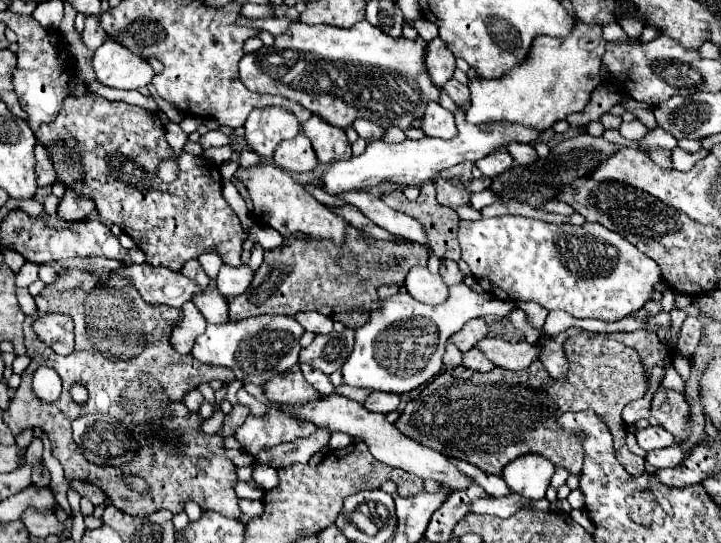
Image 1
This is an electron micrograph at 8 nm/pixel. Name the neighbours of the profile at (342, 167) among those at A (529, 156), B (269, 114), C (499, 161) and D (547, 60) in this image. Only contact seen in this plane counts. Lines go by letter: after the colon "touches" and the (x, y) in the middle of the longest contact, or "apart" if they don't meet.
A: touches (519, 142)
B: apart
C: touches (485, 156)
D: touches (500, 126)

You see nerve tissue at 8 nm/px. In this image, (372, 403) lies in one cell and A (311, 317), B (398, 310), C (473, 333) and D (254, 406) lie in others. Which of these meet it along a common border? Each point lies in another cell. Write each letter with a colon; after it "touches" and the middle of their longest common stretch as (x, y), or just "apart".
A: apart
B: touches (386, 392)
C: apart
D: touches (372, 411)

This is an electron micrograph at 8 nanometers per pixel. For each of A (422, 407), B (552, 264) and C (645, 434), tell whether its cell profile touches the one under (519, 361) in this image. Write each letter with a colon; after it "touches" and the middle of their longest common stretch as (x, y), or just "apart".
A: touches (518, 369)
B: apart
C: apart

